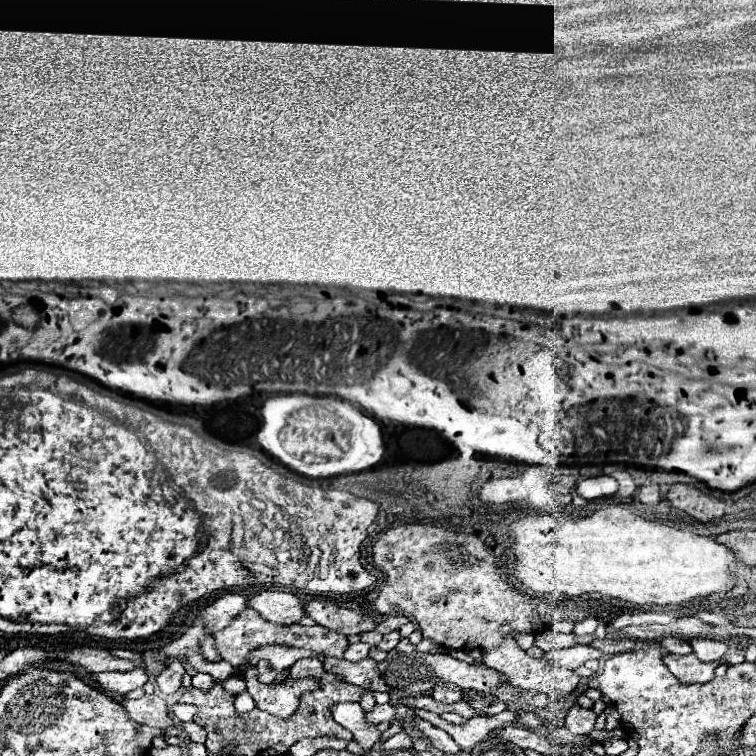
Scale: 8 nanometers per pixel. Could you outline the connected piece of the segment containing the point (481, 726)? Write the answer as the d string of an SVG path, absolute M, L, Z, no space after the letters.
M415 709L414 711L416 714L420 714L420 718L426 718L434 726L448 732L460 748L468 748L468 750L474 748L478 742L482 742L486 736L490 736L496 728L502 728L508 722L518 722L516 712L500 712L496 716L476 716L464 724L452 726L446 720L442 720L438 714L432 714L432 712L426 712L422 709Z

